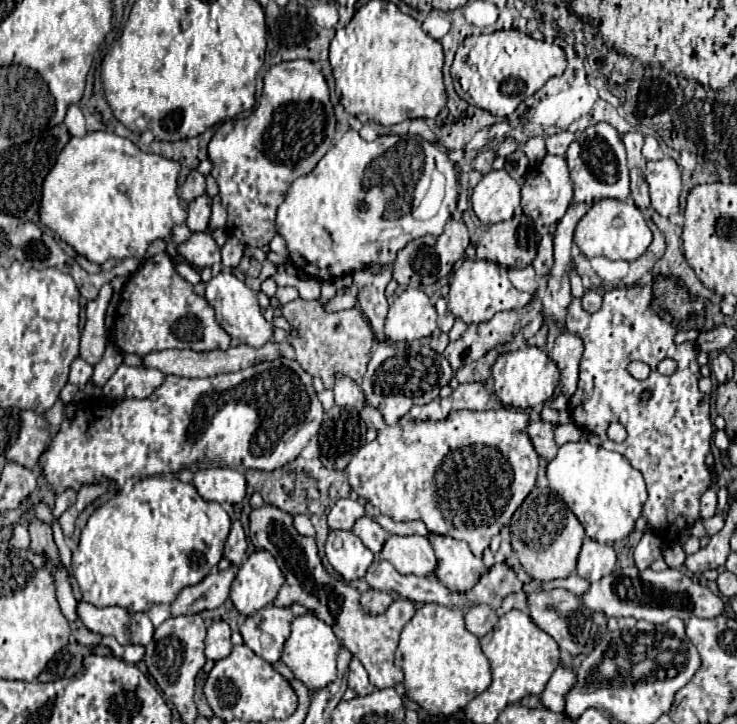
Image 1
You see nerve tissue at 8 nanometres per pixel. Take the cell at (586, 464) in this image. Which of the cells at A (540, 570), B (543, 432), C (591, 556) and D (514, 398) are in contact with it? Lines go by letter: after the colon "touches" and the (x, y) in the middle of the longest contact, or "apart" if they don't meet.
A: touches (569, 509)
B: touches (554, 455)
C: touches (598, 541)
D: apart

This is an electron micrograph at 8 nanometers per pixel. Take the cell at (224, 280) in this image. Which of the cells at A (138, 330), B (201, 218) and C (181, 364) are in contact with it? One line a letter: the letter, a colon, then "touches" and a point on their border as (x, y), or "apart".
A: touches (215, 317)
B: apart
C: touches (255, 346)

